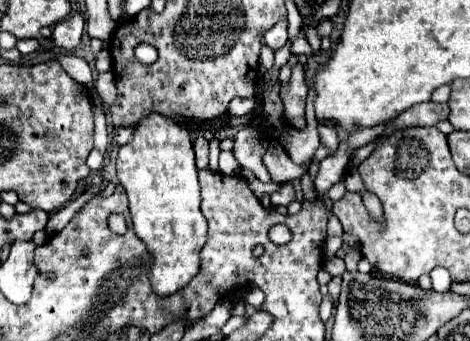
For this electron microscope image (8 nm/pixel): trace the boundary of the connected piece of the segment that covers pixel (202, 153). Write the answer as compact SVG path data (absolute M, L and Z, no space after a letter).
M196 135L194 153L196 153L196 167L198 169L206 169L208 167L208 139L206 137Z

